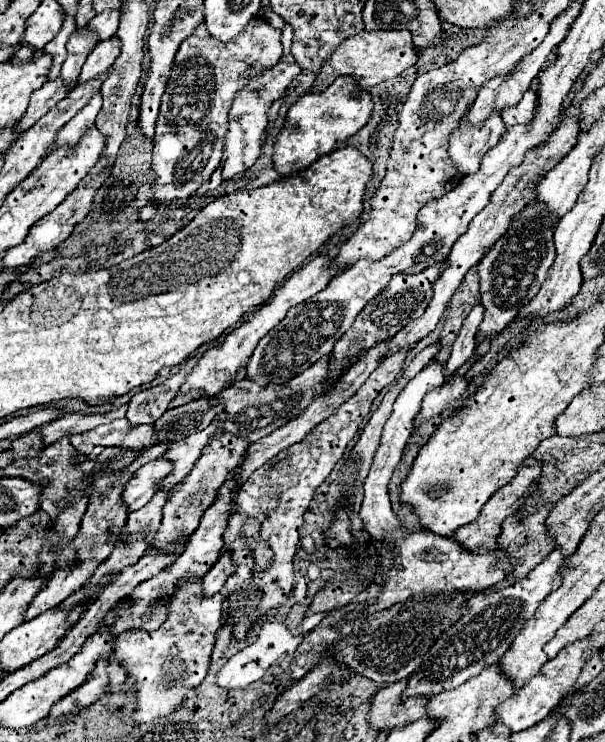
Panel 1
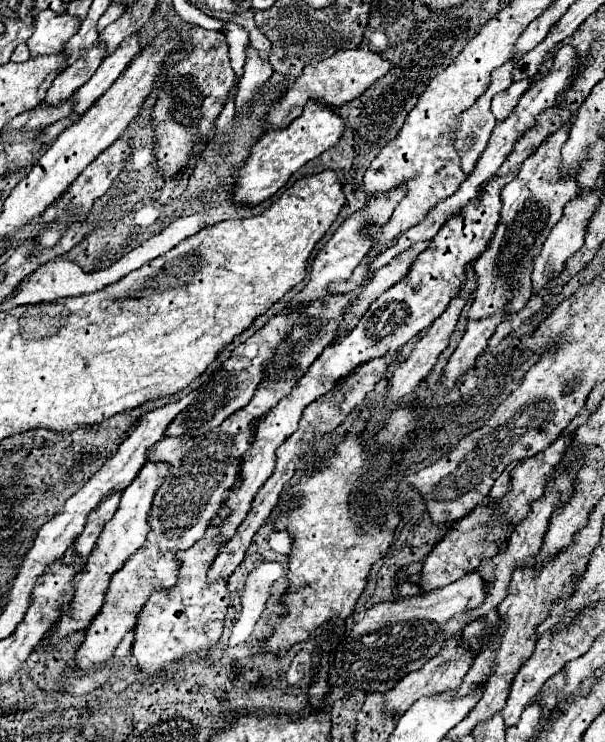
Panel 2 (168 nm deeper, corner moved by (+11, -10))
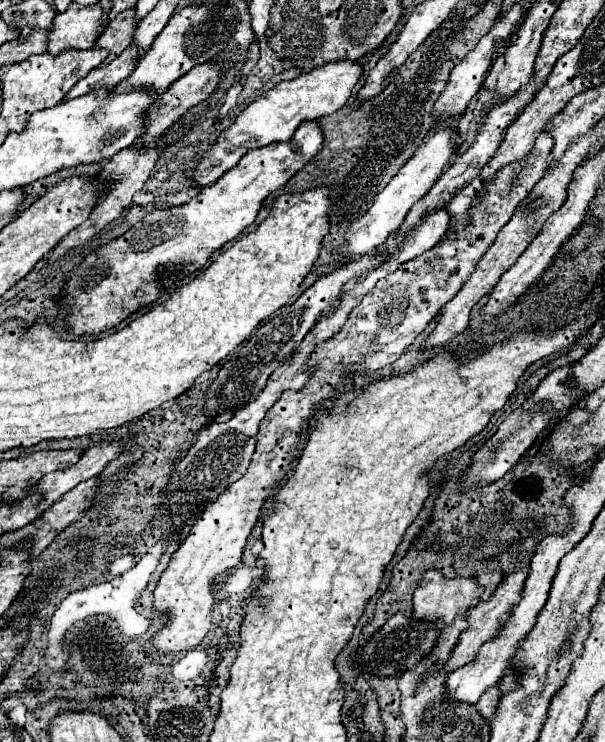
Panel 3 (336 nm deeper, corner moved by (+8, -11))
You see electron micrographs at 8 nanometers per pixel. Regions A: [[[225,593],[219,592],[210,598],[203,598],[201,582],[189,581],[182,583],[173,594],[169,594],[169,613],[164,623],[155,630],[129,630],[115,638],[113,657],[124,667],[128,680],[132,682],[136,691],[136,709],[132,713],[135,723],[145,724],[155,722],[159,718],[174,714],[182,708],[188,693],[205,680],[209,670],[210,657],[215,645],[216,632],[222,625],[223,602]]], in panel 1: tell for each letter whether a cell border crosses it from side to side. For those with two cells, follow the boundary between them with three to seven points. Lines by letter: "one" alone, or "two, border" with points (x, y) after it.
A: one

